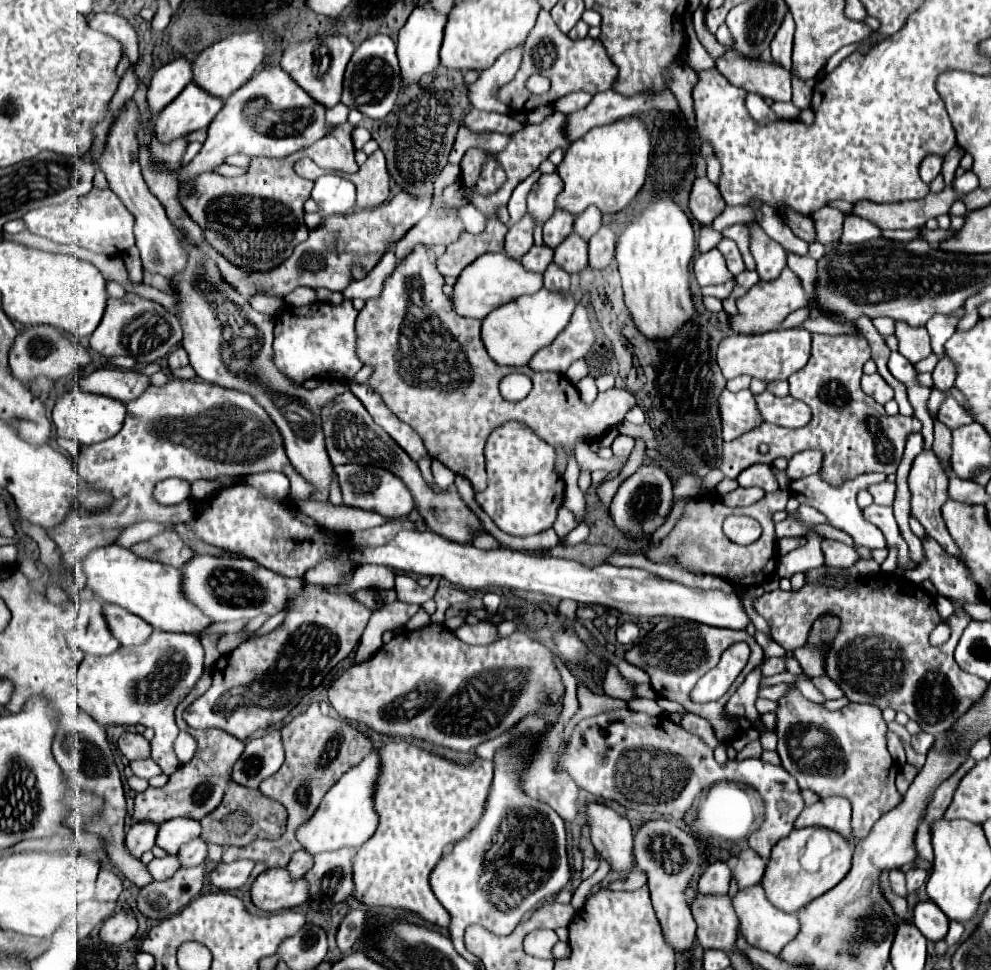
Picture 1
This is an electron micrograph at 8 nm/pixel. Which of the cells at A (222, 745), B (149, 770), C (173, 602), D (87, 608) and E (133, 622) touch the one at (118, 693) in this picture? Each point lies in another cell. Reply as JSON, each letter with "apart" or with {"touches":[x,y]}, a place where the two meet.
{"A":{"touches":[181,700]},"B":{"touches":[156,763]},"C":{"touches":[177,632]},"D":{"touches":[103,655]},"E":{"touches":[138,644]}}

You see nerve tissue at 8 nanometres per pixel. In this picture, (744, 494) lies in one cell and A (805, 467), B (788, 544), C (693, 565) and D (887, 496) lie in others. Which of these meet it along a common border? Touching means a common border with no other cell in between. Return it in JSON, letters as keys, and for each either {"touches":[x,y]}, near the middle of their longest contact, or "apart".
{"A":"apart","B":"apart","C":{"touches":[740,506]},"D":"apart"}

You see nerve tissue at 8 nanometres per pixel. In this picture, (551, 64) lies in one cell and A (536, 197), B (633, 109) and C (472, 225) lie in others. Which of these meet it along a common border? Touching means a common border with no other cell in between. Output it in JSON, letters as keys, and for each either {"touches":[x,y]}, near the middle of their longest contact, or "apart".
{"A":"apart","B":{"touches":[601,91]},"C":"apart"}

